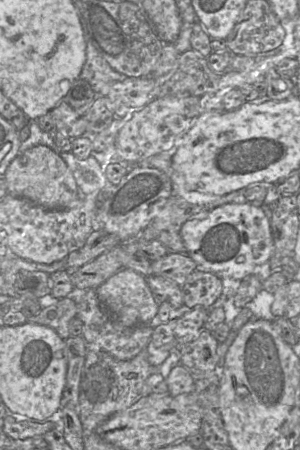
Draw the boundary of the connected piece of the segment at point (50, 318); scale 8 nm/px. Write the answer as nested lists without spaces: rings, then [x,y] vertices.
[[[65,297],[56,300],[51,306],[42,308],[37,316],[30,317],[28,321],[48,326],[60,338],[66,340],[69,337],[69,323],[76,315],[76,302],[70,297]]]

